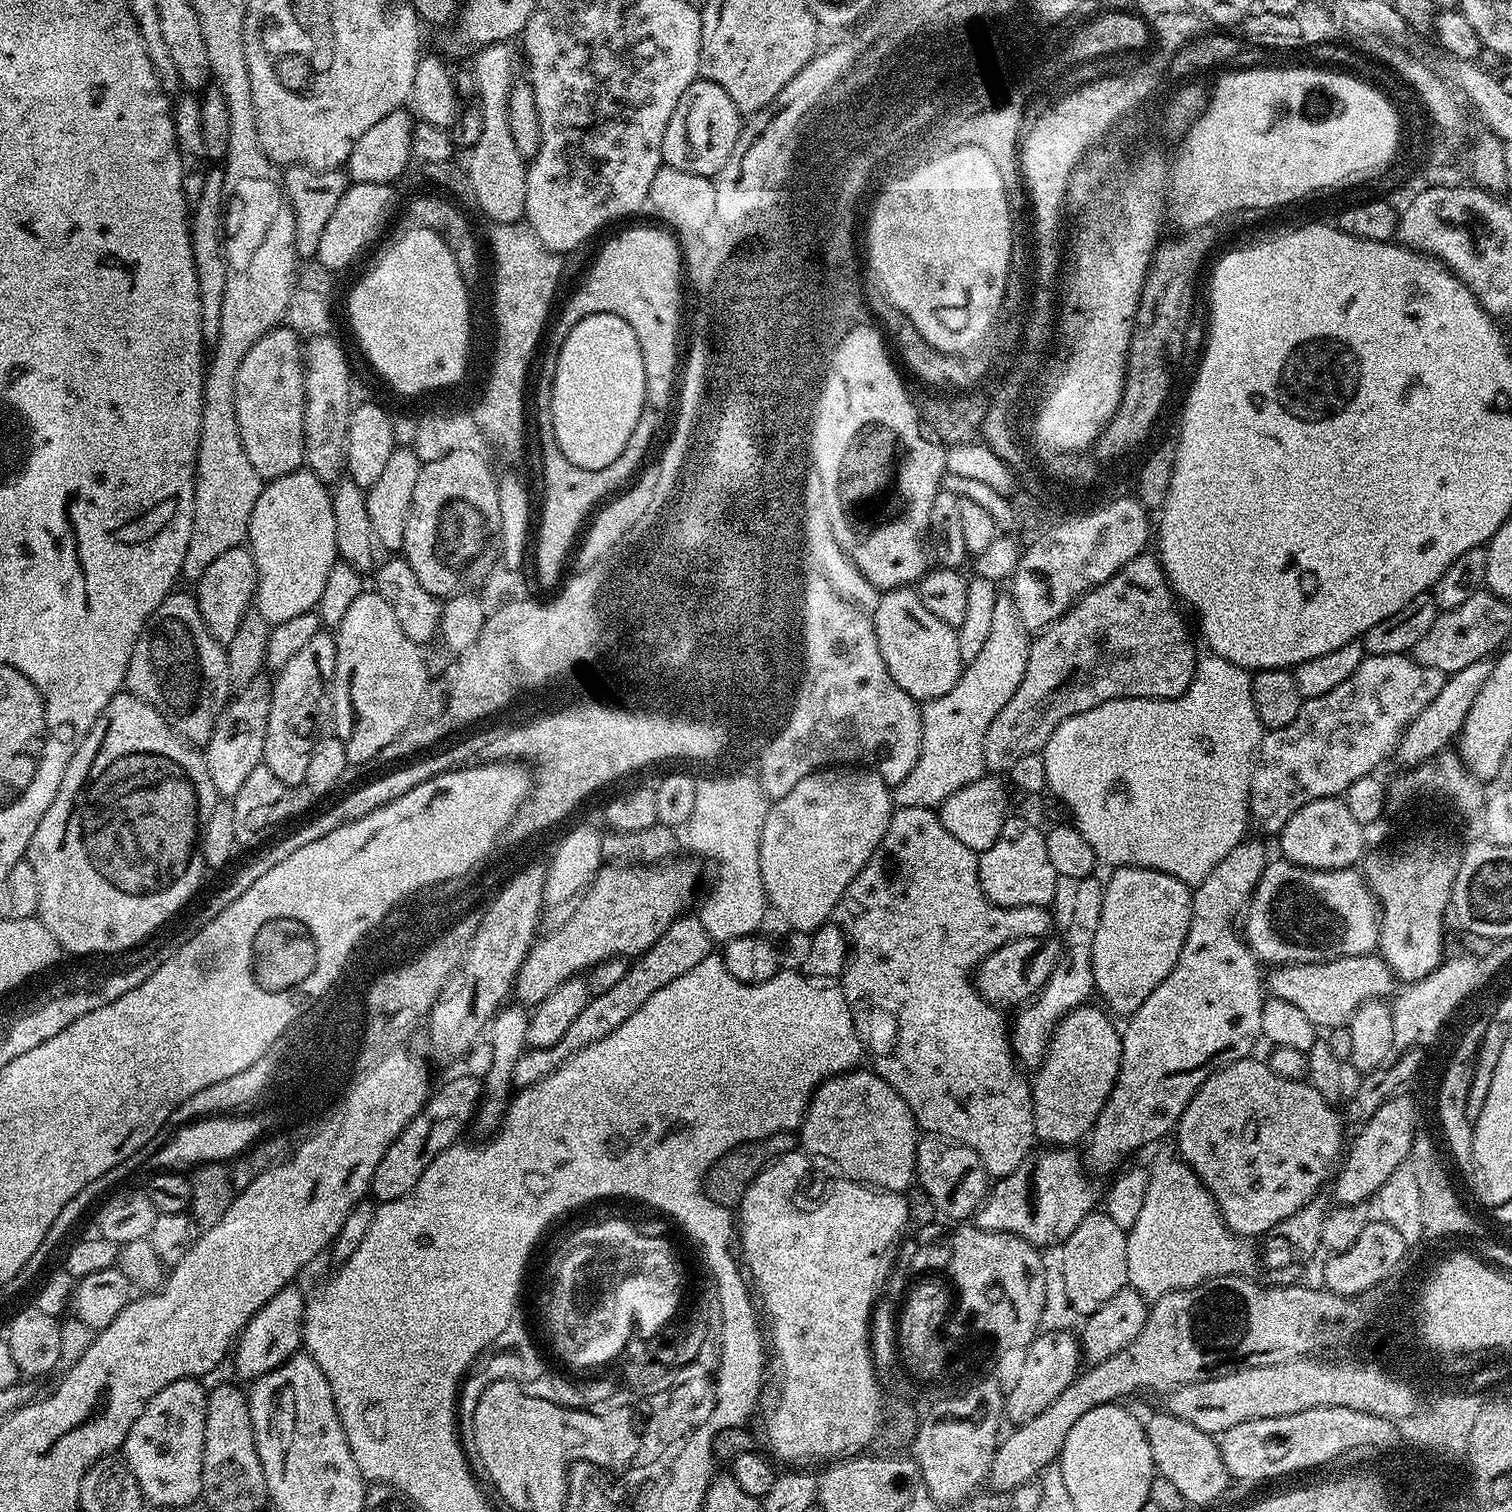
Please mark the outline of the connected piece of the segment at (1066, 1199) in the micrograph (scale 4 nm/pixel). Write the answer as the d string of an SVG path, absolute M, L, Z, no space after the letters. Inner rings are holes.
M1052 1146L1044 1151L1048 1152L1033 1151L1032 1155L1024 1159L1022 1166L1014 1170L1014 1174L999 1177L989 1187L988 1196L974 1217L976 1227L987 1232L1009 1232L1041 1250L1047 1249L1047 1244L1059 1246L1066 1238L1070 1238L1070 1234L1074 1234L1078 1222L1082 1222L1082 1218L1086 1218L1086 1214L1097 1207L1096 1184L1084 1173L1081 1153L1079 1156L1076 1150L1068 1146Z

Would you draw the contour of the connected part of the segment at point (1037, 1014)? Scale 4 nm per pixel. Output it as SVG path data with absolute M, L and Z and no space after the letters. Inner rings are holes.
M1093 874L1075 881L1072 909L1068 912L1068 929L1062 935L1060 960L1054 966L1044 989L1017 1011L1021 1012L1017 1014L1016 1021L1011 1021L1012 1050L1025 1069L1028 1067L1029 1070L1035 1070L1040 1067L1041 1060L1048 1052L1048 1043L1052 1041L1052 1030L1056 1027L1056 1021L1070 1010L1089 1003L1091 996L1088 995L1093 995L1096 983L1092 973L1092 943L1094 934L1098 934L1098 918L1102 918L1105 885L1105 881L1098 877L1099 875Z

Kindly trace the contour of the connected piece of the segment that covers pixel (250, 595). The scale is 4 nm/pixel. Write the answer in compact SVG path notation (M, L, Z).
M240 545L214 559L203 571L202 578L196 582L194 595L200 613L210 634L219 644L227 646L230 638L234 638L238 626L242 626L242 618L249 612L255 597L256 578L256 563L252 551Z

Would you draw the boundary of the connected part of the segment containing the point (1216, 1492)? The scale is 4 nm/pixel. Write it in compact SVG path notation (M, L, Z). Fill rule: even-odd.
M1163 1414L1164 1416L1152 1416L1146 1420L1146 1431L1149 1446L1152 1448L1152 1458L1155 1464L1155 1471L1159 1475L1170 1478L1178 1490L1182 1490L1185 1501L1192 1504L1212 1504L1230 1485L1230 1477L1226 1466L1220 1457L1220 1445L1207 1432L1198 1430L1190 1422L1182 1422L1176 1416Z

